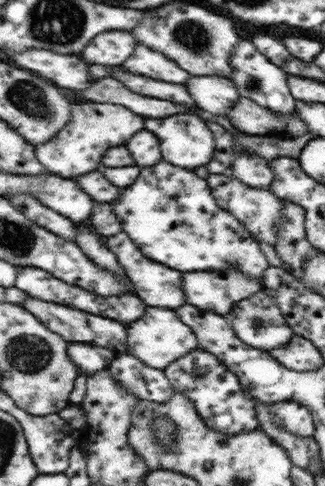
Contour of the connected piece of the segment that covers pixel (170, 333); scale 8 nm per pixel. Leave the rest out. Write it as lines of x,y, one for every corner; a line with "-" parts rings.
151,307
151,311
147,311
147,319
139,319
139,323
129,325
127,345
129,353
139,357
143,363
164,369
172,361
201,349
195,337
195,333
191,333
191,329
181,323
173,311

